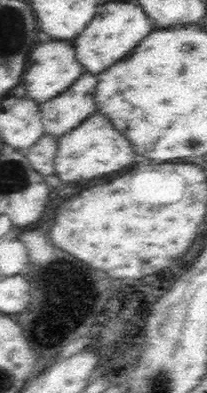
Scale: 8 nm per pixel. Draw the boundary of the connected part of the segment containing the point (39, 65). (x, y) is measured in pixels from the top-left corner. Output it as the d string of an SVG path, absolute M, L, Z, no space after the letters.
M47 41L39 43L31 55L28 55L29 67L23 73L23 85L27 96L33 98L35 102L43 103L62 94L68 87L71 87L85 71L83 65L75 59L73 45L69 41Z

